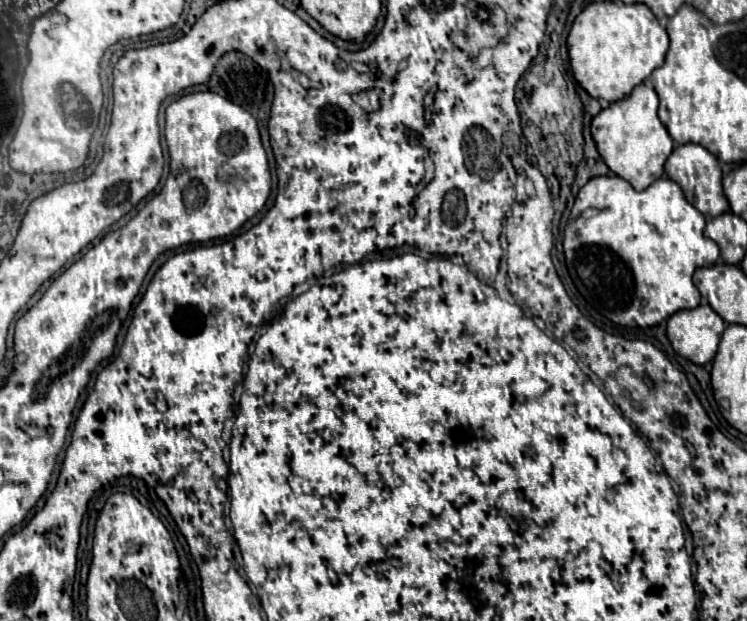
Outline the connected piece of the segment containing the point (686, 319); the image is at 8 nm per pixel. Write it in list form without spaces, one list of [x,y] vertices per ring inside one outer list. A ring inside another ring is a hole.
[[[700,304],[692,310],[672,314],[666,334],[680,356],[694,364],[706,364],[714,358],[724,328],[724,320],[708,304]]]

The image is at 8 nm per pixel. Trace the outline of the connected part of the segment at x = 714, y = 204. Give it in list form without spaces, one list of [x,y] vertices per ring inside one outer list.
[[[700,144],[676,146],[672,150],[672,154],[668,156],[664,170],[676,184],[680,184],[680,188],[684,190],[686,200],[692,206],[696,206],[706,218],[720,216],[720,214],[730,210],[728,200],[726,200],[724,192],[722,192],[722,170],[720,170],[720,164],[718,164],[716,156],[710,154],[708,150],[704,150]]]

